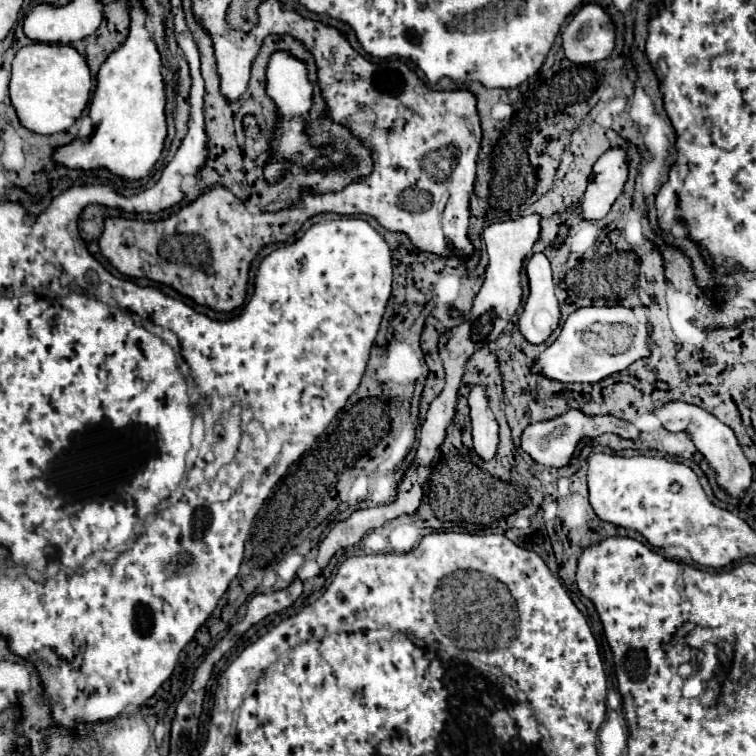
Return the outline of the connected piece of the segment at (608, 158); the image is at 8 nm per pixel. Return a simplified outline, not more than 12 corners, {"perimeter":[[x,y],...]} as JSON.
{"perimeter":[[625,150],[593,166],[579,204],[585,220],[603,218],[627,182]]}

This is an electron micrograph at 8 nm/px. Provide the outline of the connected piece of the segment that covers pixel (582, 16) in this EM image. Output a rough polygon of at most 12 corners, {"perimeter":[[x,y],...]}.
{"perimeter":[[585,4],[561,34],[565,58],[591,64],[615,48],[615,26]]}

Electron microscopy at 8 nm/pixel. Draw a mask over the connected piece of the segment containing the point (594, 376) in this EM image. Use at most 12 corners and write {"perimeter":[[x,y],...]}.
{"perimeter":[[625,306],[579,308],[531,372],[599,382],[649,356]]}

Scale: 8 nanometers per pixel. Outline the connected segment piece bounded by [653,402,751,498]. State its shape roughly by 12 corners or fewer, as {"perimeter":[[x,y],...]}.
{"perimeter":[[687,402],[653,414],[663,428],[685,430],[737,498],[751,464],[727,424]]}

